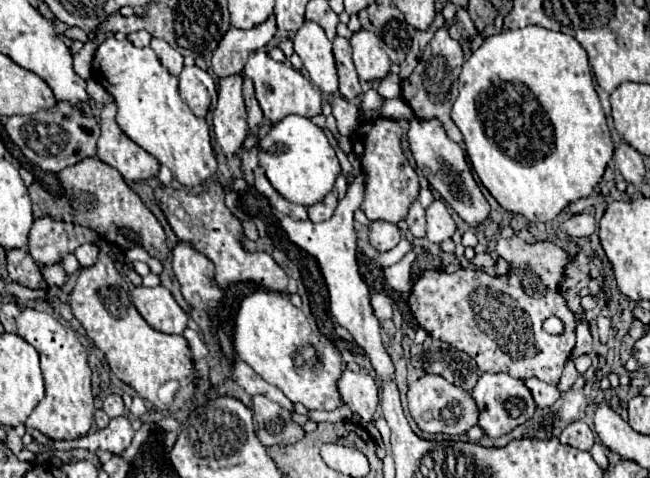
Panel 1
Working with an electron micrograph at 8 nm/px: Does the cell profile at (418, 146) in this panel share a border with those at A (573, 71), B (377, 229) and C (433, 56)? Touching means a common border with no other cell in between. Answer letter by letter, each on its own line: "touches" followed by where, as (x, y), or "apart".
A: touches (467, 158)
B: apart
C: touches (442, 128)

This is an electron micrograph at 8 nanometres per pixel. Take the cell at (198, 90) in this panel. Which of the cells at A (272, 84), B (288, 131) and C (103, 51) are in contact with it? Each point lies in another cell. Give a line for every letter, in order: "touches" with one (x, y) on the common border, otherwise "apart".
A: apart
B: apart
C: touches (185, 101)

